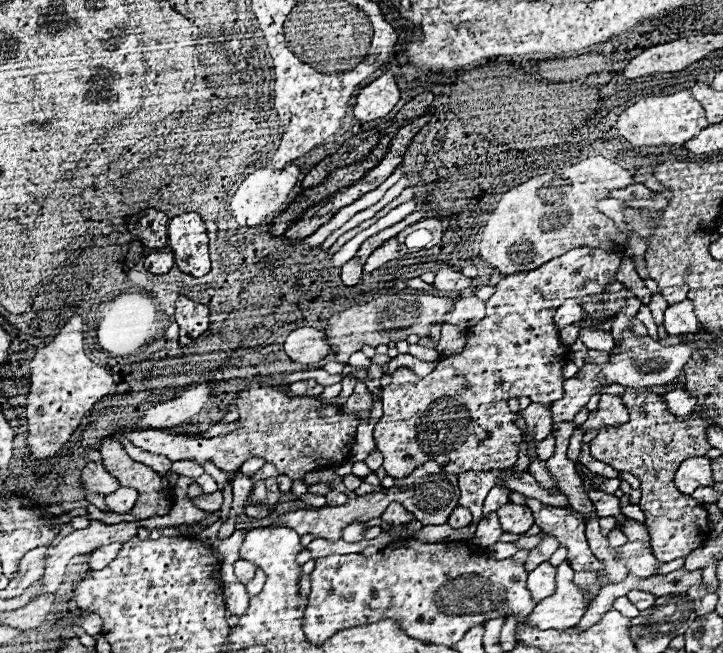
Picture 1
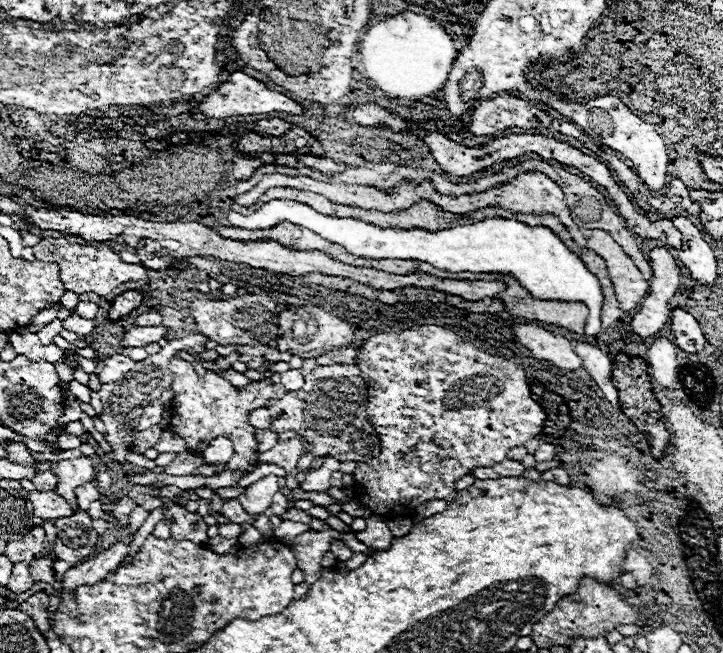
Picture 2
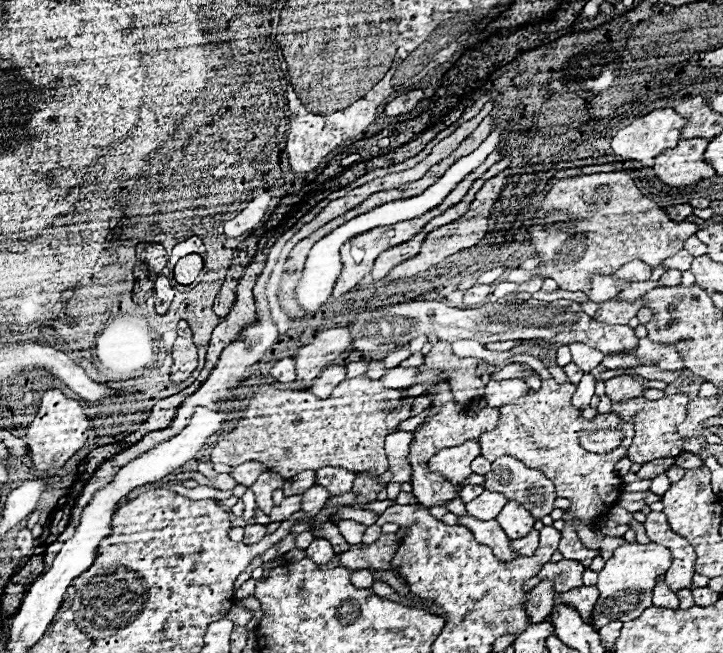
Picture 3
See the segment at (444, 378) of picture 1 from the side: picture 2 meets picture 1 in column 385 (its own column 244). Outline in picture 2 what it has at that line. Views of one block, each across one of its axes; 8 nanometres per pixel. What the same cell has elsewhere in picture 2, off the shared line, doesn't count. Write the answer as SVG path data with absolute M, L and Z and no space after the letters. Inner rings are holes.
M182 358L174 360L172 374L174 374L172 380L174 402L172 402L172 416L168 430L184 438L188 448L196 448L198 444L210 444L218 436L228 436L234 442L234 456L228 464L216 464L214 466L216 472L224 470L226 466L232 470L246 470L248 466L256 464L258 456L254 456L254 450L258 444L254 438L254 428L248 422L248 412L266 406L274 398L276 384L268 384L262 378L258 382L250 382L240 390L214 372L206 372L204 376L198 376L194 366L190 362L184 362Z

